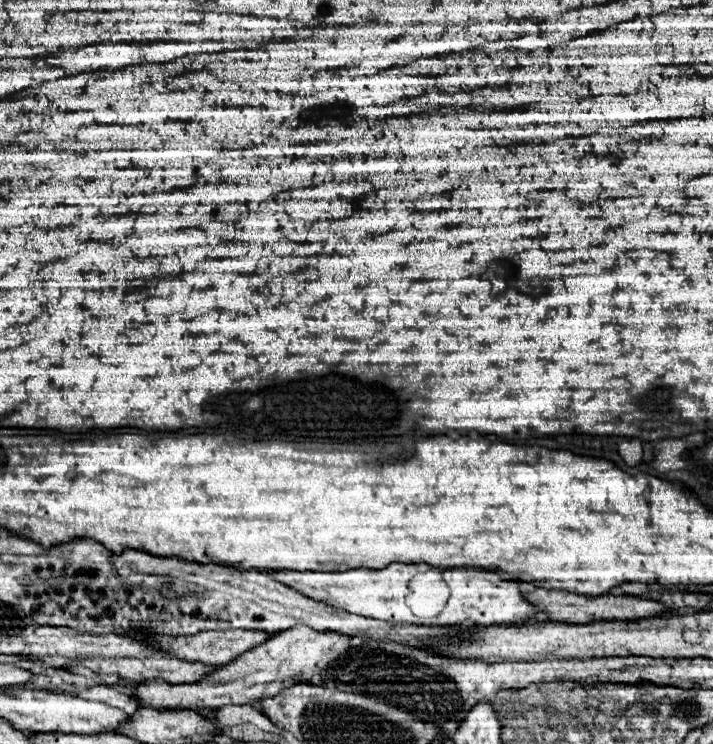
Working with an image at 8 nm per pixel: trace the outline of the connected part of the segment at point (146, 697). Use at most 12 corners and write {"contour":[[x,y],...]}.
{"contour":[[269,636],[199,682],[135,688],[143,706],[253,704],[321,674],[349,636]]}

